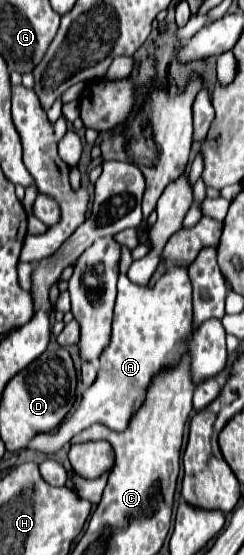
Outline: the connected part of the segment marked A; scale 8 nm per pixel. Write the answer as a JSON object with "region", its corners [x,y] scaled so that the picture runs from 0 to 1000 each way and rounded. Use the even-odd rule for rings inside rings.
{"region":[[[762,486],[680,490],[680,497],[656,497],[623,526],[582,530],[582,523],[598,519],[533,508],[516,494],[492,492],[459,616],[410,645],[418,667],[393,688],[336,710],[303,746],[287,746],[221,778],[148,782],[107,800],[107,811],[230,818],[303,782],[385,760],[500,778],[533,760],[533,750],[582,732],[623,674],[680,659],[713,659],[754,634],[779,634],[787,641],[787,681],[803,692],[926,663],[926,598],[906,577],[861,575],[803,595],[787,591],[787,519]]]}

